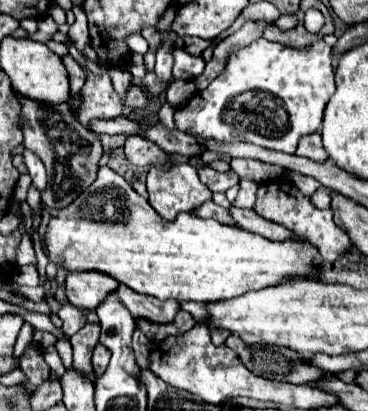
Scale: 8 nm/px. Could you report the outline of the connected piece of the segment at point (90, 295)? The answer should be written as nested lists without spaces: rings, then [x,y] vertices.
[[[72,271],[66,277],[66,295],[78,309],[96,309],[116,287],[116,279],[98,271]]]

